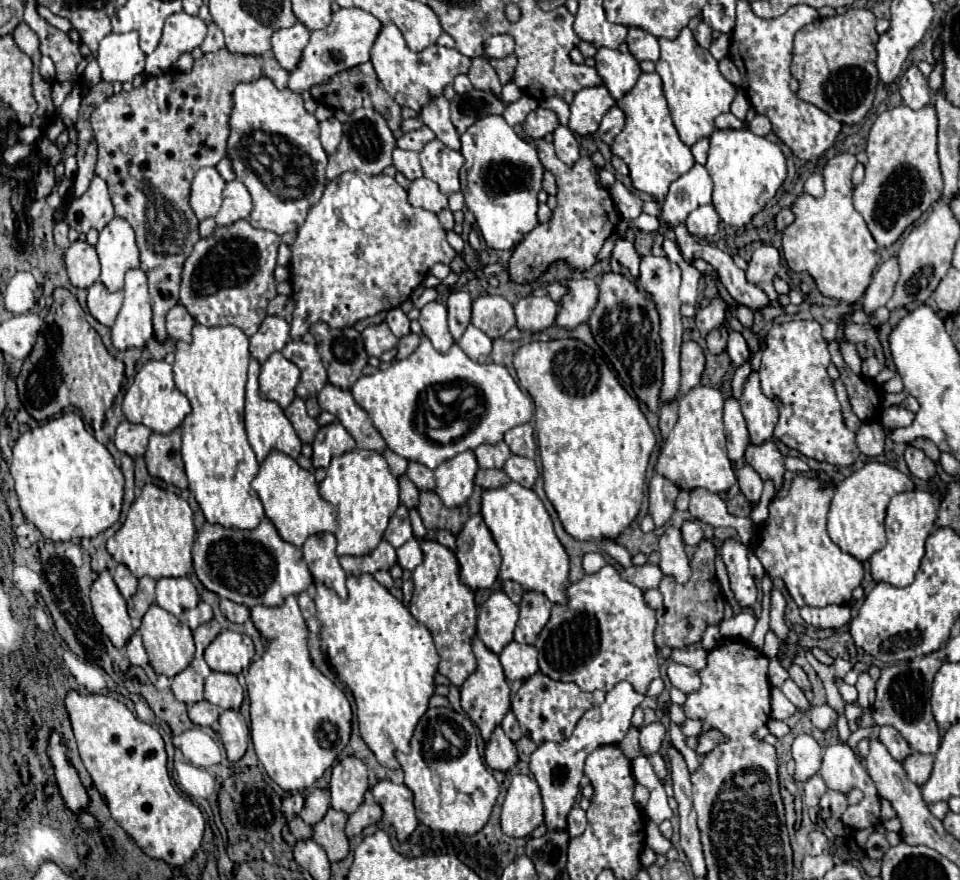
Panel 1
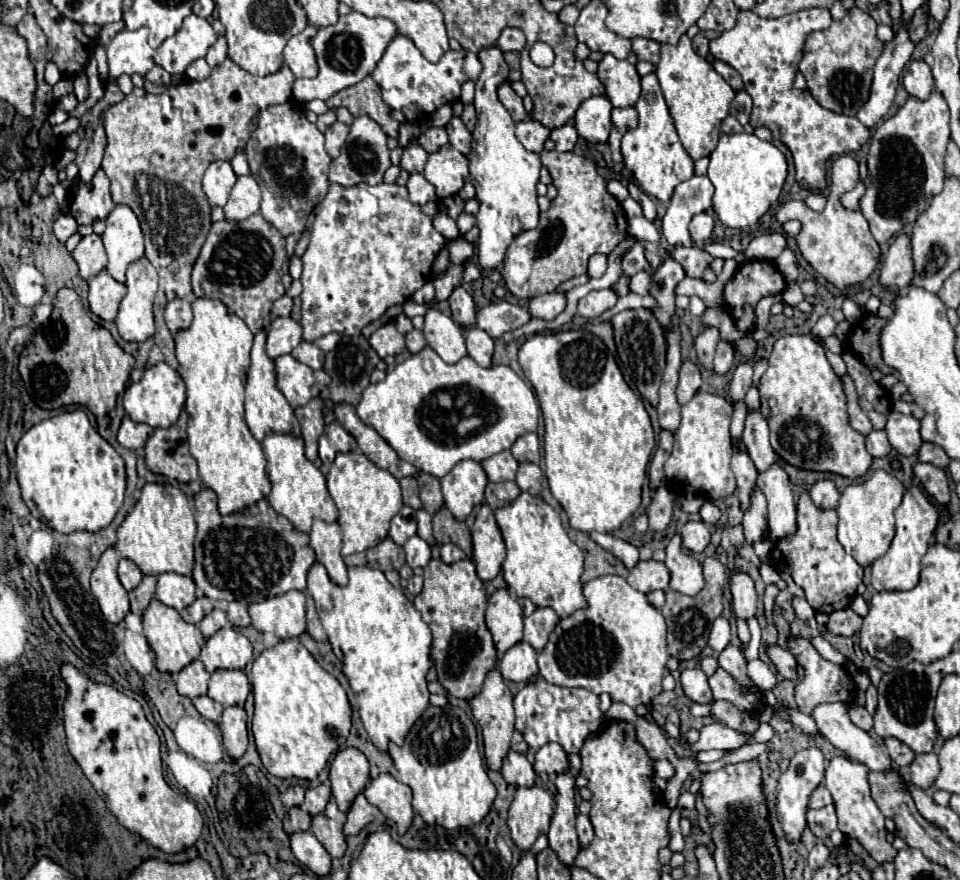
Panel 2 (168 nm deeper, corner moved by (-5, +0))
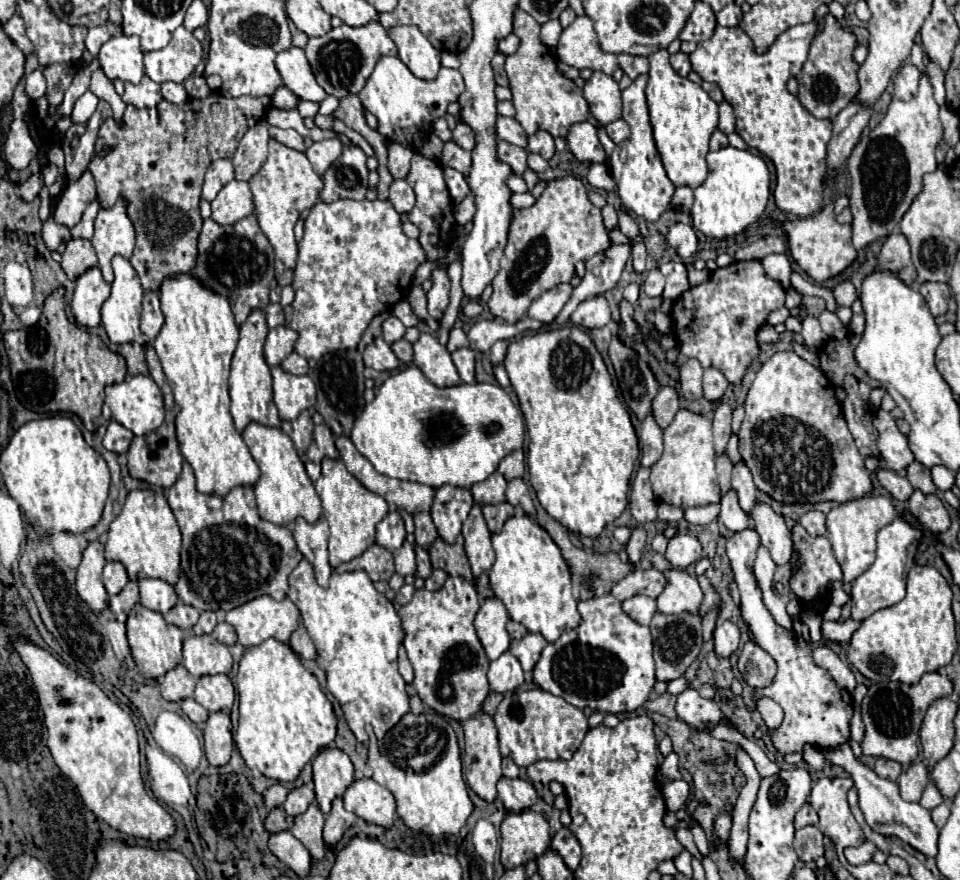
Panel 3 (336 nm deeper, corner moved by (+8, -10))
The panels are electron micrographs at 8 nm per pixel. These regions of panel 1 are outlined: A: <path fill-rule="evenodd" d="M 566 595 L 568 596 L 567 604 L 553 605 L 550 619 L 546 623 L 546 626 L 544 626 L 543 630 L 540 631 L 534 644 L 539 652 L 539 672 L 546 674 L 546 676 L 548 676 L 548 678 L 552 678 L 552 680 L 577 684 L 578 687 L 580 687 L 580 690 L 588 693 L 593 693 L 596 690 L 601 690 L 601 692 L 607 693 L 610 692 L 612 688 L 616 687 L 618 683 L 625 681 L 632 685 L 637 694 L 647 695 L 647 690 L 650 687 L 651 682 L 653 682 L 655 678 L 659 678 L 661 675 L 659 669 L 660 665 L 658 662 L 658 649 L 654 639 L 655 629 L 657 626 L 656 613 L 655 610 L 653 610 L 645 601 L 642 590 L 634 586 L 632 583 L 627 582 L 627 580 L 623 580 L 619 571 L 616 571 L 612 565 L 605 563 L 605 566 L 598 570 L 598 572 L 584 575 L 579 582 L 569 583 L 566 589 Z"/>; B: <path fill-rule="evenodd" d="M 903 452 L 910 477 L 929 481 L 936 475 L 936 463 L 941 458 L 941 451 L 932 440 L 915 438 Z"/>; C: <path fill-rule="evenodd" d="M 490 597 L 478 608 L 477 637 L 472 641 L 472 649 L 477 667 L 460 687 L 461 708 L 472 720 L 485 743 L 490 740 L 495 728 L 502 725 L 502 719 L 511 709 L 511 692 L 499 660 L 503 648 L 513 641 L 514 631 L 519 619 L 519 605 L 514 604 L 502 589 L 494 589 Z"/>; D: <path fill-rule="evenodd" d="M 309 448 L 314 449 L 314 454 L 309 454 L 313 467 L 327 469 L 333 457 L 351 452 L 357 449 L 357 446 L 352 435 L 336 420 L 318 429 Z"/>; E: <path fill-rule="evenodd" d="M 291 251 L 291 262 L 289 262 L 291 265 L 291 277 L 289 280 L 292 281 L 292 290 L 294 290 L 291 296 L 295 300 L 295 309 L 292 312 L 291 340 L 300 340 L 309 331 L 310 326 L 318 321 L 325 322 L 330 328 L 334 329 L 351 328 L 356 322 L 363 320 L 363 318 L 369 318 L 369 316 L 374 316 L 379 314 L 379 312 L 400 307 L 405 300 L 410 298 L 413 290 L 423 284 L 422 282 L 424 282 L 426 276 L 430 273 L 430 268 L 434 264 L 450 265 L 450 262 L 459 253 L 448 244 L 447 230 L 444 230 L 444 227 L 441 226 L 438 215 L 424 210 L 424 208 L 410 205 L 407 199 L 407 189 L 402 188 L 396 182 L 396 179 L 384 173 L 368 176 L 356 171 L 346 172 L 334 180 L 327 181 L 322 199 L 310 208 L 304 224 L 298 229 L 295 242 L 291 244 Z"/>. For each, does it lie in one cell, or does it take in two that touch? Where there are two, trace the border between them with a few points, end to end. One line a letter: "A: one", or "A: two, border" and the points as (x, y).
A: one
B: two, border (910, 445), (921, 449), (935, 463)
C: two, border (476, 638), (487, 647), (498, 655)
D: one
E: one

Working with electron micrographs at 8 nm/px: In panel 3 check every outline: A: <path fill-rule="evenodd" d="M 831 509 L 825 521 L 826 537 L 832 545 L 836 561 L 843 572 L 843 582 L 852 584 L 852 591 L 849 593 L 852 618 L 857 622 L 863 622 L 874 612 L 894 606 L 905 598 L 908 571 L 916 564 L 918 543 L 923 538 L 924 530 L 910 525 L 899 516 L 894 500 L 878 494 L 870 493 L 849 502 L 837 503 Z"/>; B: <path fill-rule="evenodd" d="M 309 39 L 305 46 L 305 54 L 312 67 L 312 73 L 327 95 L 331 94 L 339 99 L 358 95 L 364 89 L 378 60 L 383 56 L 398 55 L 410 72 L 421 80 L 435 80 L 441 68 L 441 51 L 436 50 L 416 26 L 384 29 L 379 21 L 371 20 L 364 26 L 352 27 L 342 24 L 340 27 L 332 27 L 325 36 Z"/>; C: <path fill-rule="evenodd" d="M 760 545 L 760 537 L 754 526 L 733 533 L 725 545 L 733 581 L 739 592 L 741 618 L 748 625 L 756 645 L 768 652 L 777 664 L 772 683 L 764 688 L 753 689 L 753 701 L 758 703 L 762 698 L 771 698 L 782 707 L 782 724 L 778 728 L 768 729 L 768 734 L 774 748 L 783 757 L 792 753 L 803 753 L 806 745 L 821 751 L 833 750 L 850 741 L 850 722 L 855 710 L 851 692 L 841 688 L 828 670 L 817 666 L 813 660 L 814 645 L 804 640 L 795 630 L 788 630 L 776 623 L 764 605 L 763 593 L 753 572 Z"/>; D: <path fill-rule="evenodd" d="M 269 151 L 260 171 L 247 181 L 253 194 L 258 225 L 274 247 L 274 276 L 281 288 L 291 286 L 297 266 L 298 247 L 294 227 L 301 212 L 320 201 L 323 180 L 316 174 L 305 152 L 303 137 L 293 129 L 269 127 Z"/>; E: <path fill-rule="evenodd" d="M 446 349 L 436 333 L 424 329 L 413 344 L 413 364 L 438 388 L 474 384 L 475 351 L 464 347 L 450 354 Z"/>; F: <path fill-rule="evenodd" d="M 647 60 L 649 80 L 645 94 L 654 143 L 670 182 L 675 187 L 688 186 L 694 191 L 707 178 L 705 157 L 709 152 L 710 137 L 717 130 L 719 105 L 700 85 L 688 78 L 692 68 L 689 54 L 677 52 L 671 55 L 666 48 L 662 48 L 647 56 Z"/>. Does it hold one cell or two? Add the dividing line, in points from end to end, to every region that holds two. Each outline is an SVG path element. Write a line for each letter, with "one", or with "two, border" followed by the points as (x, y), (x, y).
A: two, border (898, 514), (888, 525), (884, 525), (877, 532), (876, 548), (872, 563), (850, 582)
B: two, border (387, 29), (386, 31), (395, 43), (398, 54)
C: one
D: two, border (270, 139), (287, 146), (304, 153)
E: two, border (451, 354), (452, 363), (462, 382)
F: two, border (670, 54), (668, 61), (671, 67), (678, 74), (687, 77)

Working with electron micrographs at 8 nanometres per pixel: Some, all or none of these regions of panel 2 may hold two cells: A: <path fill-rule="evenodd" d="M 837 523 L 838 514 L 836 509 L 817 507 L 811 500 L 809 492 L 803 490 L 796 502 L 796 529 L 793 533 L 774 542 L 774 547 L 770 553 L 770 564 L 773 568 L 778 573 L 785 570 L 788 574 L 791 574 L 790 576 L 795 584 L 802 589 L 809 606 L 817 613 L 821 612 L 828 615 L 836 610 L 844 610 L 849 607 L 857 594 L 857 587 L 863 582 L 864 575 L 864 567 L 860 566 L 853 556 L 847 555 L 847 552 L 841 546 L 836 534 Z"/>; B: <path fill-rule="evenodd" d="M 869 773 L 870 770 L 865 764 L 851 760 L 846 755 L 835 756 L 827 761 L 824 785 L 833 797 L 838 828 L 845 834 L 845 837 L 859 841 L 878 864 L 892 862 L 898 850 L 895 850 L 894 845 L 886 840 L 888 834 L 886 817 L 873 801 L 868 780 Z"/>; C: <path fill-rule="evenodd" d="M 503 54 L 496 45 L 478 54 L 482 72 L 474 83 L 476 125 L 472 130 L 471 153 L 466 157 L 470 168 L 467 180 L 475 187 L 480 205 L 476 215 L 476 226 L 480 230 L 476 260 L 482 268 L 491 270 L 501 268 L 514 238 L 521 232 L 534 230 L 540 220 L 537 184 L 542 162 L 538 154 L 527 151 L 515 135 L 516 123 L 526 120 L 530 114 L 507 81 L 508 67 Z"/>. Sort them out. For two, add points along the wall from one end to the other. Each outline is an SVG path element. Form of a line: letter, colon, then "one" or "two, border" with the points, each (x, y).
A: one
B: one
C: two, border (506, 81), (503, 81), (497, 87), (496, 93), (498, 100), (515, 123)

